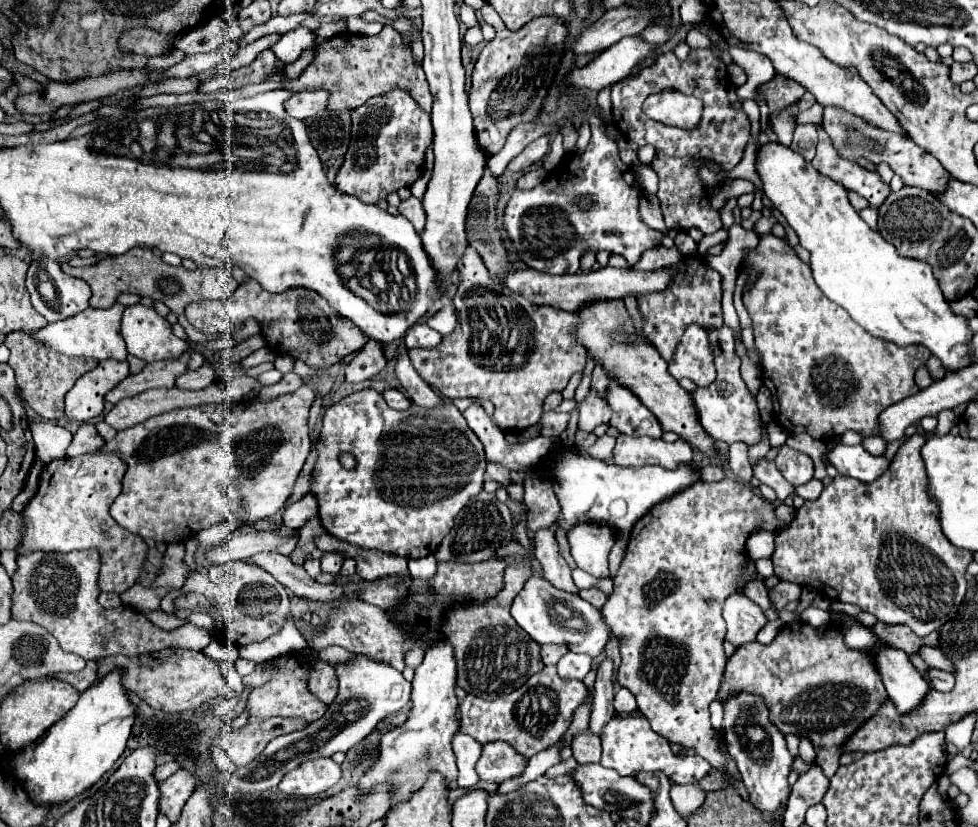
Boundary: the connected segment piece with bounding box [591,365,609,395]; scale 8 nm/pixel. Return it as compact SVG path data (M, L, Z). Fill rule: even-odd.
M597 365L597 367L595 367L595 371L593 371L593 381L591 381L591 387L593 387L593 389L597 389L601 395L605 395L607 383L609 383L607 375L601 375L601 365Z

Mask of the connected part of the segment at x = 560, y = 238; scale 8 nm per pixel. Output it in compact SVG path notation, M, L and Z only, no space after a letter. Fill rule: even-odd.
M591 117L589 123L591 141L581 155L565 157L535 189L515 189L507 203L505 229L519 257L531 269L551 275L577 273L583 253L603 249L635 265L645 249L657 247L663 239L661 231L649 229L640 218L637 205L641 185L635 181L633 167L619 159L617 143L605 135L605 125L599 125L599 117ZM583 195L591 197L591 205L579 207Z

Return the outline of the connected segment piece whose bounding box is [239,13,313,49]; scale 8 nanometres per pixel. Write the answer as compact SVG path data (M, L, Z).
M299 13L299 15L289 15L289 17L273 17L269 23L257 26L245 34L239 42L239 49L266 34L278 33L283 35L283 33L299 27L301 21L305 21L309 15L313 15L313 13Z

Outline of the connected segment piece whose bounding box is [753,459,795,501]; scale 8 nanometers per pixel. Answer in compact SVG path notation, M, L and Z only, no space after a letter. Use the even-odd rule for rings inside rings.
M759 459L759 463L755 465L753 471L755 471L753 475L755 475L761 483L769 485L769 487L777 493L777 499L779 499L779 501L785 501L789 495L795 493L795 487L777 471L777 467L775 467L773 461Z

